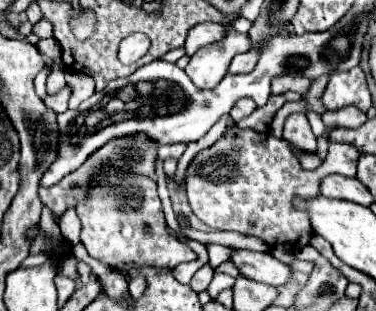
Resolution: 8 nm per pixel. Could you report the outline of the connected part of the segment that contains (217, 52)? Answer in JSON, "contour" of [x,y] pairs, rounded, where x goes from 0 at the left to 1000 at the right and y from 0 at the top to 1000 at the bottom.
{"contour":[[[614,80],[609,106],[593,132],[535,151],[503,196],[492,235],[497,248],[519,267],[524,286],[566,286],[588,254],[604,241],[609,203],[625,177],[657,170],[668,158],[668,125],[662,113],[641,113],[620,100]]]}

